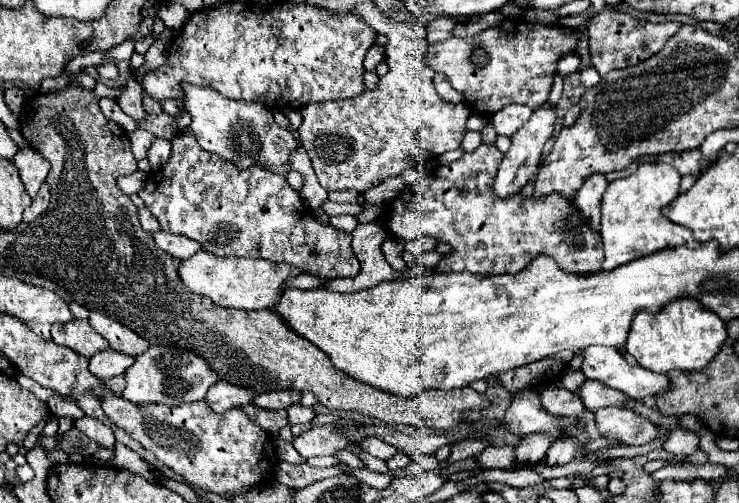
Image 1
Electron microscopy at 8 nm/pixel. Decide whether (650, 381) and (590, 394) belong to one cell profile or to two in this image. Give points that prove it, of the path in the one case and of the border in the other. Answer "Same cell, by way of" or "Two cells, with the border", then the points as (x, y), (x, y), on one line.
Two cells, with the border (587, 379), (602, 382), (602, 384), (605, 384), (610, 388), (621, 390), (623, 393), (626, 393), (630, 398), (632, 398), (634, 402)

